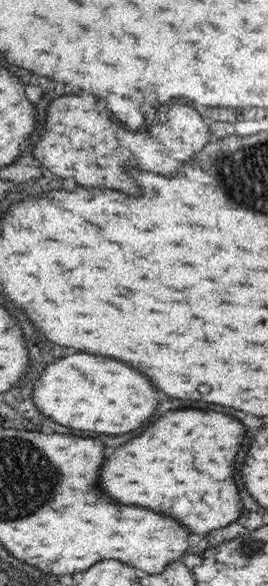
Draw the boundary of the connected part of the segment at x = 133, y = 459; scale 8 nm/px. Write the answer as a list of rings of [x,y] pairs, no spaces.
[[[175,410],[167,412],[159,420],[155,420],[141,436],[123,444],[115,454],[105,460],[101,468],[101,490],[115,498],[117,502],[129,506],[141,506],[147,510],[163,512],[173,516],[181,524],[185,524],[189,534],[207,534],[213,530],[227,527],[237,521],[243,513],[243,502],[235,486],[235,460],[237,454],[243,450],[245,442],[245,426],[235,420],[233,416],[219,414],[219,412],[203,412],[203,410]]]

